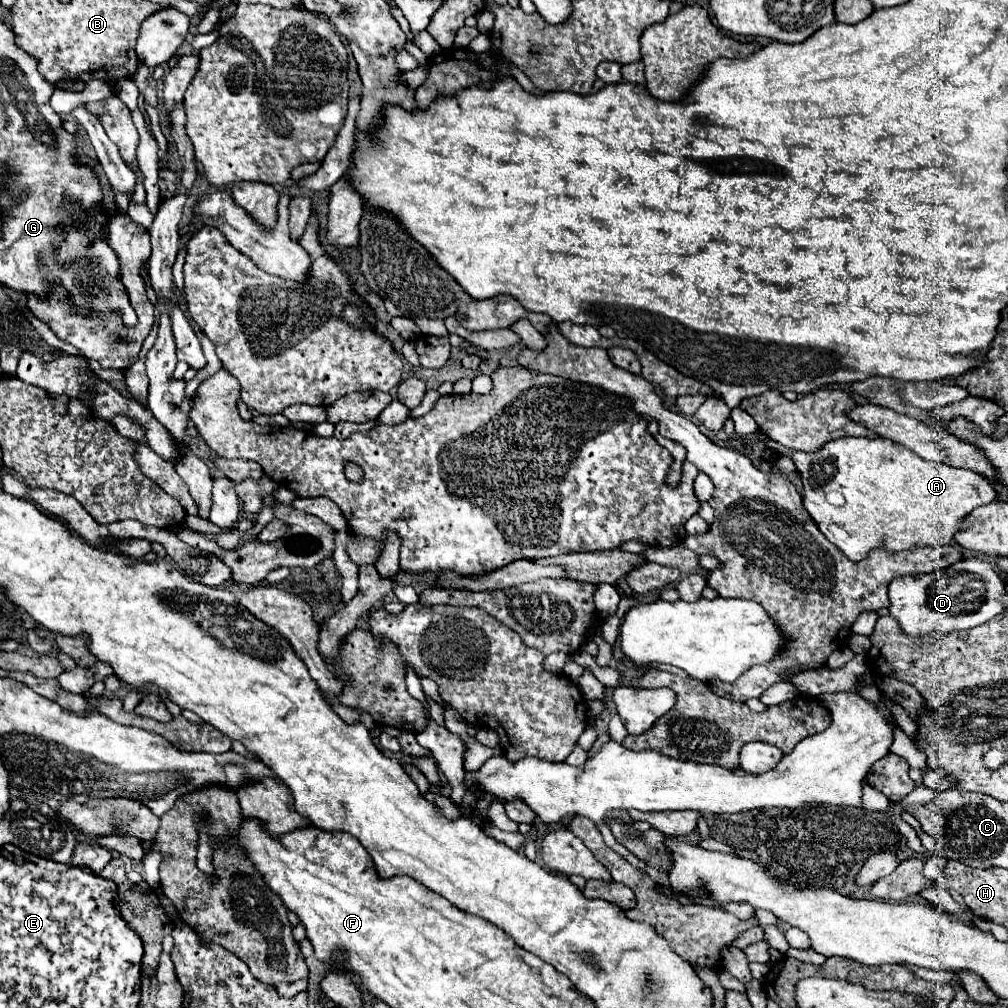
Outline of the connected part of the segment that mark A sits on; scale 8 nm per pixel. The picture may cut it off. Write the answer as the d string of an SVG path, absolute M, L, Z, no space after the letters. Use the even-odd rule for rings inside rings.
M758 432L758 440L778 454L792 456L796 468L800 470L804 482L804 506L822 530L822 534L838 546L850 560L864 560L870 550L876 546L886 546L892 552L906 550L910 546L944 546L950 544L954 534L960 532L964 520L972 514L974 508L990 504L996 500L994 484L986 476L974 474L972 470L954 468L948 464L928 462L912 450L896 444L888 438L840 438L826 444L816 454L796 452L780 446L770 436Z

